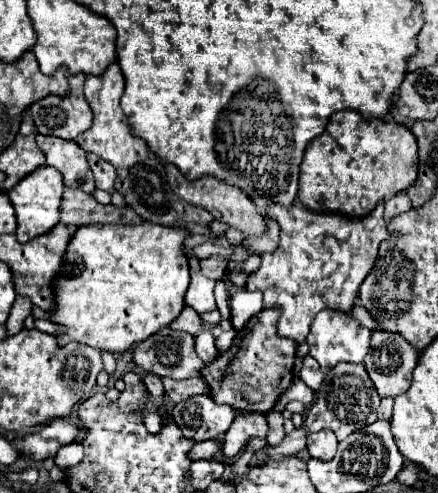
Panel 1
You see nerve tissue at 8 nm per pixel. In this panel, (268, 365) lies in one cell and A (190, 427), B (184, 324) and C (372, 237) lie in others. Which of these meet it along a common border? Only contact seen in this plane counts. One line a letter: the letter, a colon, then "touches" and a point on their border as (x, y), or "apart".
A: touches (221, 403)
B: apart
C: touches (277, 323)

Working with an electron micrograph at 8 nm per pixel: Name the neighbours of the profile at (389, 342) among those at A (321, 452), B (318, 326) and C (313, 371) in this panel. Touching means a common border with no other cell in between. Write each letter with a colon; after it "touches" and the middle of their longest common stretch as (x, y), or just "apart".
A: apart
B: touches (368, 345)
C: apart

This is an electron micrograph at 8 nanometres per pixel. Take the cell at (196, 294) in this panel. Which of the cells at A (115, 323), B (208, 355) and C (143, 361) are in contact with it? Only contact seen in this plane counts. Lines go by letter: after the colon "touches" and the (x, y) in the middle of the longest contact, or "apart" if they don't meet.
A: touches (189, 280)
B: apart
C: apart

